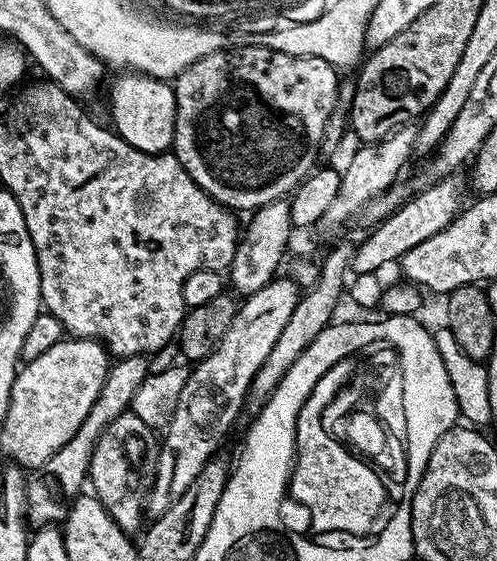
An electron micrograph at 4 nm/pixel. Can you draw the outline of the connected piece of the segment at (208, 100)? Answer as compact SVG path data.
M244 46L241 49L214 51L202 59L198 59L192 66L186 67L174 81L176 90L176 140L174 142L174 156L182 163L184 170L194 179L194 183L204 193L209 193L221 205L229 210L248 209L255 211L268 205L271 201L287 198L296 186L313 172L317 164L316 152L324 141L324 130L328 128L328 118L333 116L332 104L336 101L336 73L337 66L331 65L326 59L317 57L299 57L286 55L282 51L270 51L262 46Z

